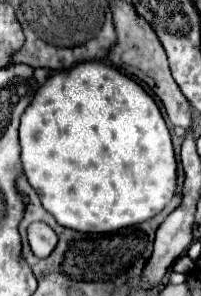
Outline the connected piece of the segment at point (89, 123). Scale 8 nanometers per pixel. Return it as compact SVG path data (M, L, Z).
M88 61L88 63L78 63L68 71L54 73L48 77L48 81L36 91L32 103L22 115L20 123L20 147L22 147L22 163L24 163L24 173L28 177L28 183L38 191L38 197L44 205L46 211L54 215L54 219L68 229L82 231L82 233L110 233L118 231L122 227L136 225L140 221L148 221L154 215L158 215L174 197L176 193L176 157L174 157L174 147L172 147L172 137L166 127L166 121L156 105L156 101L130 77L122 75L114 67L102 63L102 61Z

